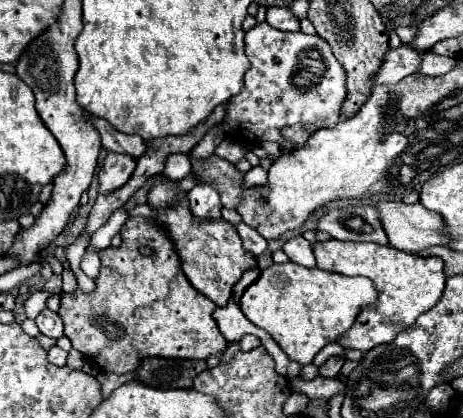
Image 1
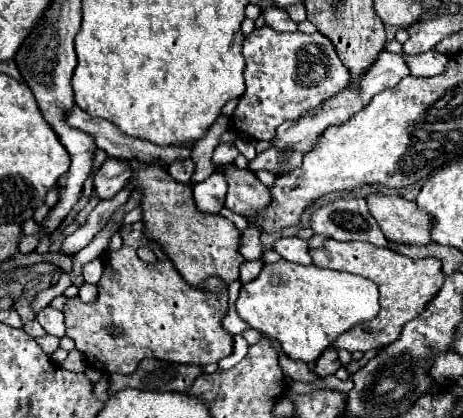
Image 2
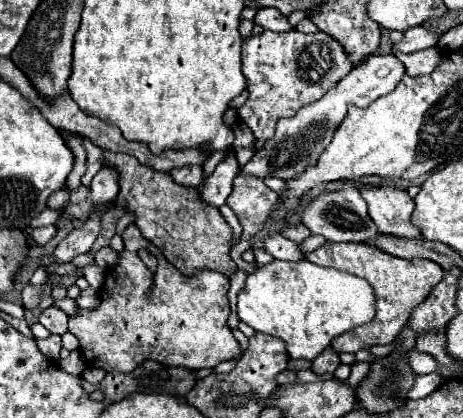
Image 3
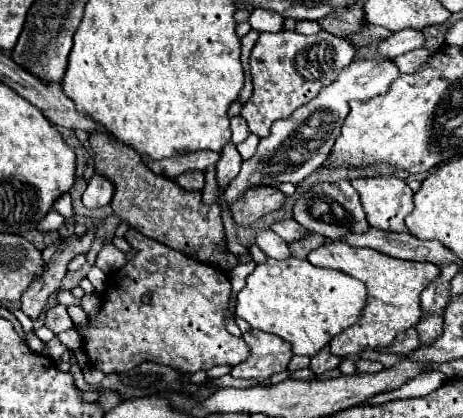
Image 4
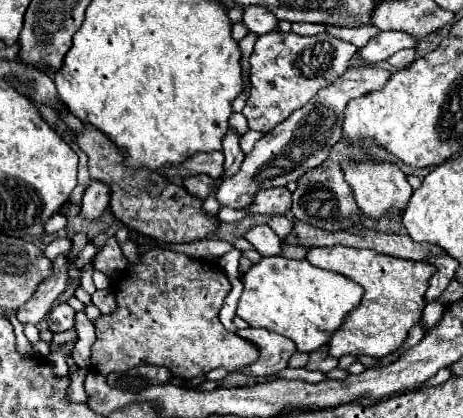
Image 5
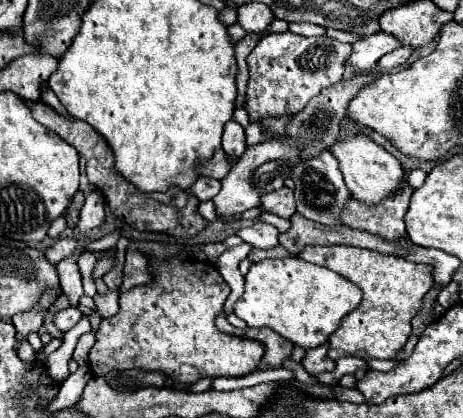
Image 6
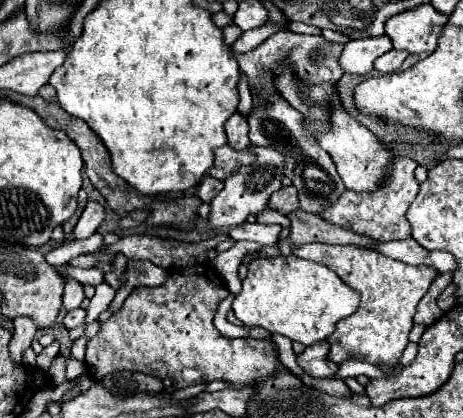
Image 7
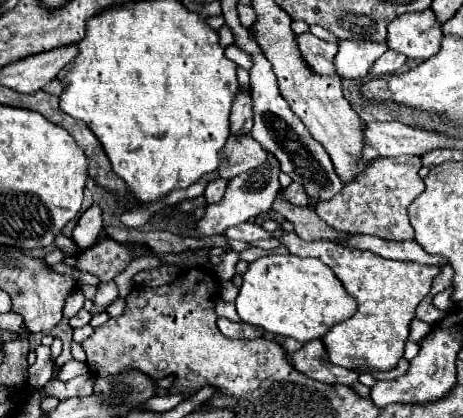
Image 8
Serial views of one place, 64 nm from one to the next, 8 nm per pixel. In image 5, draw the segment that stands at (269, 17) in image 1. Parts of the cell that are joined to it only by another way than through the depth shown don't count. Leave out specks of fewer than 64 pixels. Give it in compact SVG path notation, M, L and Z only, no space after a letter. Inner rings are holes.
M246 6L244 8L244 20L242 22L246 24L246 28L250 32L254 32L258 36L260 34L274 32L276 30L276 24L278 24L276 16L270 10L266 10L264 6Z

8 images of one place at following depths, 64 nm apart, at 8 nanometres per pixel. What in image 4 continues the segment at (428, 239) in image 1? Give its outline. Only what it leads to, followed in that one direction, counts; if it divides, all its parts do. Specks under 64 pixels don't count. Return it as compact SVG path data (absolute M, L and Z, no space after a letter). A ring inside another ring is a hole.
M370 176L350 180L356 188L368 224L380 230L402 232L404 218L412 212L412 190L398 176Z

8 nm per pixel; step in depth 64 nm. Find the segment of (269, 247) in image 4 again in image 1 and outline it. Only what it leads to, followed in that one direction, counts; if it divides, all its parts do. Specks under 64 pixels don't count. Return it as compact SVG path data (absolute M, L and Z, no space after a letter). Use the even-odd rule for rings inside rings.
M296 236L292 240L288 240L284 246L282 246L282 252L296 264L302 264L306 268L312 268L316 266L316 260L314 260L314 254L312 254L312 246L308 240L304 240L302 236Z

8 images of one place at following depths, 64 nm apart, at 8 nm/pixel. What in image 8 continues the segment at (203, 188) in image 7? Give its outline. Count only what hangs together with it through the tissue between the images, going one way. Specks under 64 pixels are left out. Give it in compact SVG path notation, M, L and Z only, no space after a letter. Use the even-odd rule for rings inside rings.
M220 178L220 180L214 180L212 184L208 184L208 188L206 188L206 192L204 192L206 200L208 200L210 204L212 204L212 202L220 202L220 200L224 198L226 186L228 186L228 180L226 180L226 178Z

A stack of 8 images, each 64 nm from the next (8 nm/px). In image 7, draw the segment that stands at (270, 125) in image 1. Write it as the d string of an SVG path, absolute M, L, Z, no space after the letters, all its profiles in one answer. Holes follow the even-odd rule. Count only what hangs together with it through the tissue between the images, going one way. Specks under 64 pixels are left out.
M290 30L286 32L276 32L272 34L268 40L264 40L258 48L250 50L250 52L232 52L240 70L248 76L250 80L250 90L256 86L256 76L260 72L264 72L264 68L268 68L268 72L272 72L274 76L278 74L278 66L282 58L292 58L292 68L298 74L298 78L304 84L322 84L322 82L338 82L342 78L340 66L338 66L338 56L342 52L342 44L334 44L324 40L322 36L308 36L308 34L292 34Z

